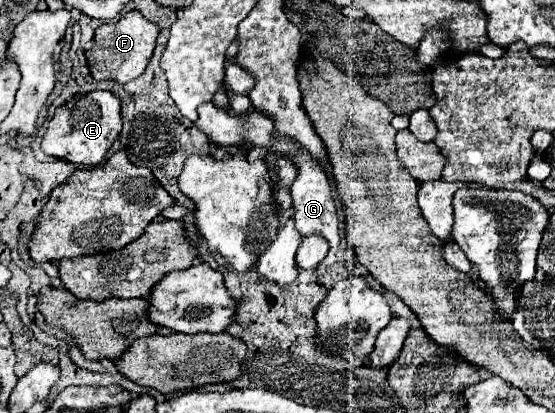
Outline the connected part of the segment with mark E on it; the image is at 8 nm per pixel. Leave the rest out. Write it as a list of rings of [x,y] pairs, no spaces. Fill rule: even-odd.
[[[91,91],[79,97],[73,97],[69,103],[57,107],[55,117],[49,121],[41,147],[45,155],[75,163],[75,165],[97,165],[103,161],[105,153],[113,145],[121,131],[121,113],[119,99],[109,91]]]

